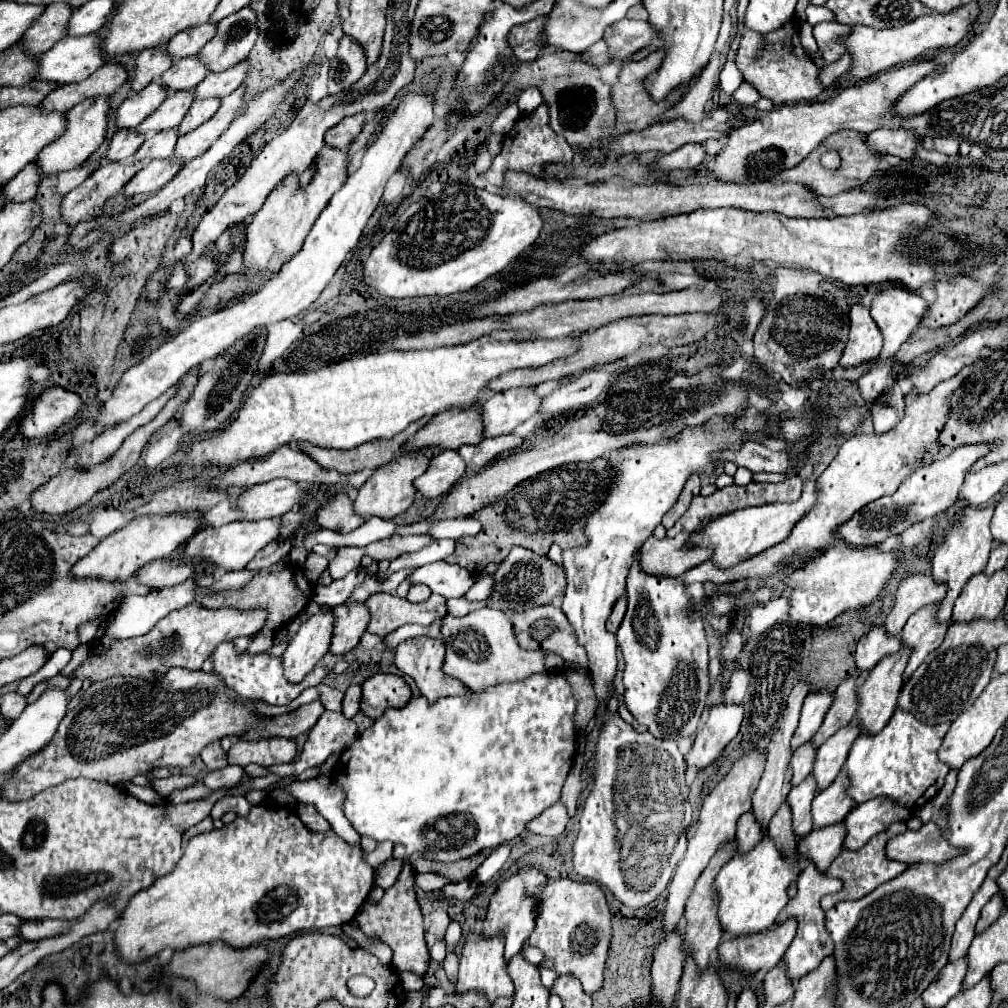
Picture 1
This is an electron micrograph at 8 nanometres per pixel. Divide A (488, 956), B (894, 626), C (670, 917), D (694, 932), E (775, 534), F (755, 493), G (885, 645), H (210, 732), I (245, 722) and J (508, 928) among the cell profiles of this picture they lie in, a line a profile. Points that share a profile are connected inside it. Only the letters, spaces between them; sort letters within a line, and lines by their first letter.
A
B
C
D
E
F
G
H I
J

